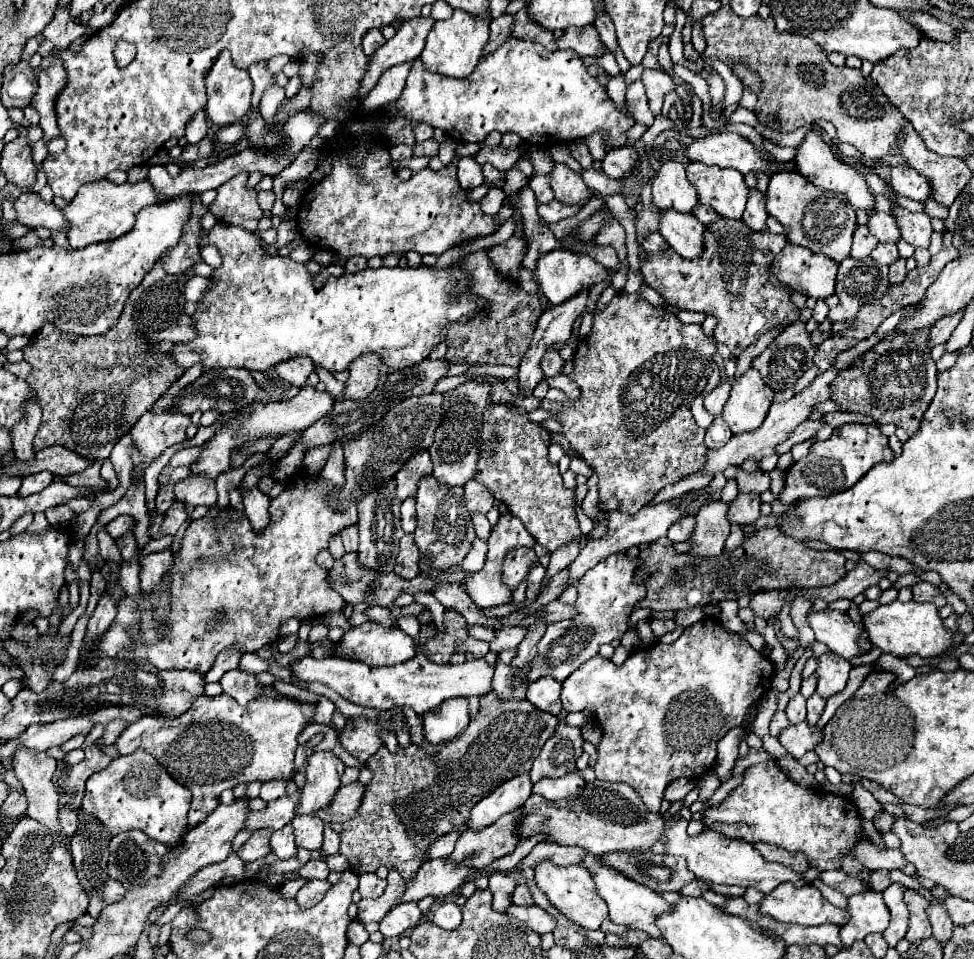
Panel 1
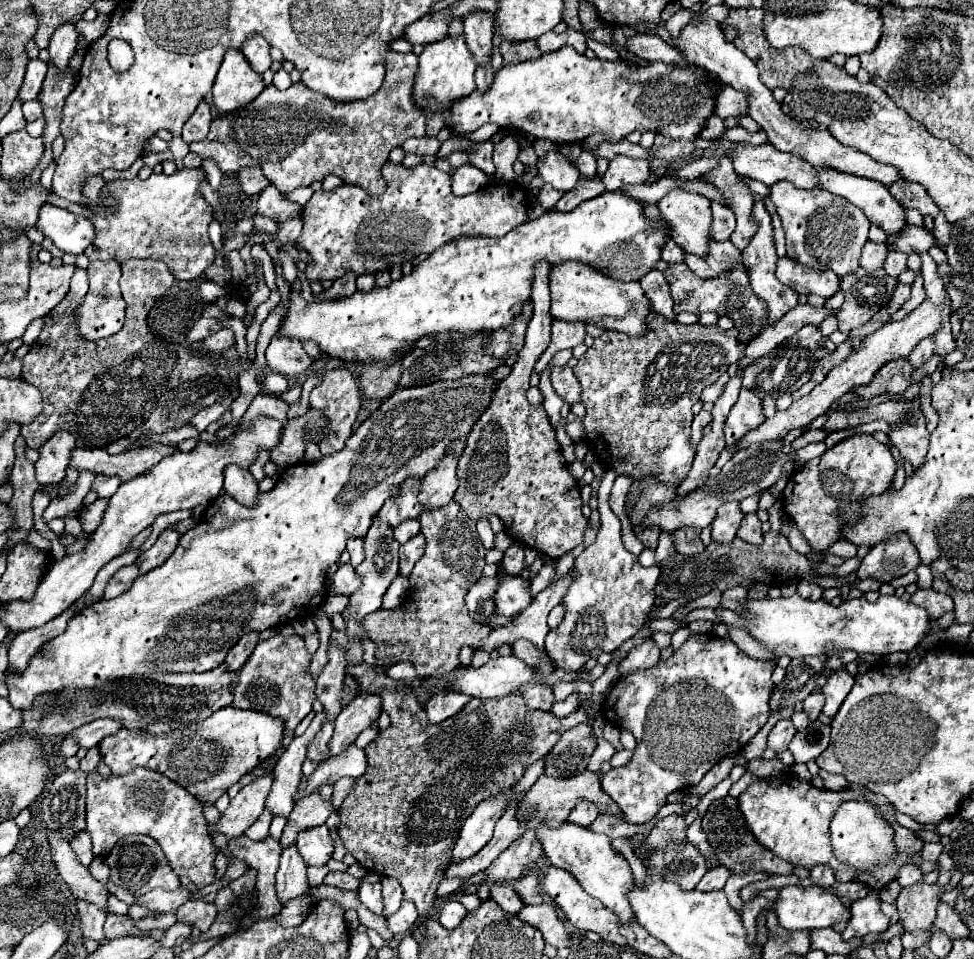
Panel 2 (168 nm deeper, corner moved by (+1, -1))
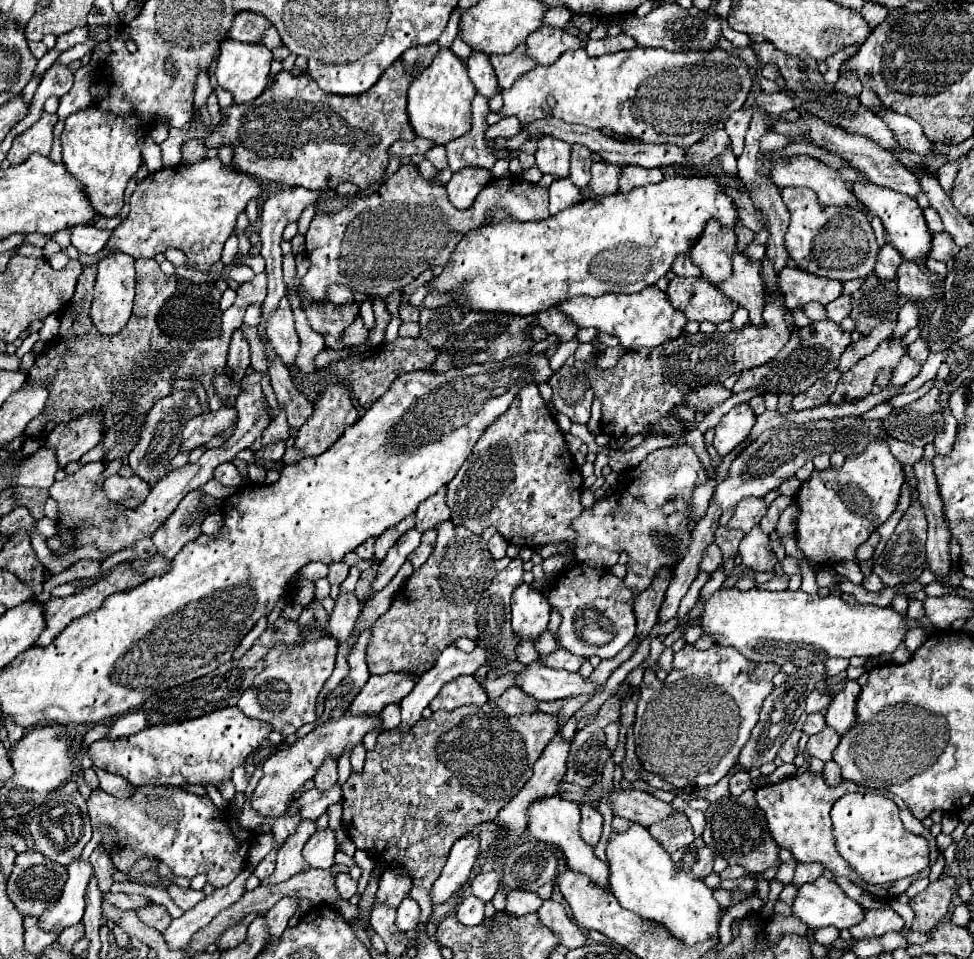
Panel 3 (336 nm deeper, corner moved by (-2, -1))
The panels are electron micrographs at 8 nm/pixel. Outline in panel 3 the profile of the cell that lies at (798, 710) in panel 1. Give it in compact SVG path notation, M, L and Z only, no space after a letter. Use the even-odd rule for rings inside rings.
M810 714L806 718L806 722L804 722L802 732L806 732L808 736L812 736L812 734L818 734L824 726L826 726L826 722L824 722L824 716L822 714Z

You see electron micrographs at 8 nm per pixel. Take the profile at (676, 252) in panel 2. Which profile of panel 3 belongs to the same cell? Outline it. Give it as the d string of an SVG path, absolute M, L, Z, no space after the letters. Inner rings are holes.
M688 254L678 256L678 258L674 260L674 264L672 264L672 270L674 270L674 274L678 274L678 276L700 276L700 268L692 262L692 258L690 258Z

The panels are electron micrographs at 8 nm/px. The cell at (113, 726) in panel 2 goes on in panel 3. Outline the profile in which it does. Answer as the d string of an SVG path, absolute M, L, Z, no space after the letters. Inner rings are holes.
M128 712L124 716L114 718L114 722L110 724L110 732L106 734L106 740L114 740L114 738L122 738L122 736L132 736L140 730L144 730L148 726L144 712Z

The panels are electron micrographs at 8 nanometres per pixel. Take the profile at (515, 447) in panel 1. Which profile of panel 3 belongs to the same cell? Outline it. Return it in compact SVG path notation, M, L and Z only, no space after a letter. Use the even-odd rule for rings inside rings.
M530 382L516 394L510 408L484 430L470 458L462 464L458 474L448 484L448 506L452 510L450 520L476 534L482 534L482 530L486 530L488 526L496 526L496 530L514 546L542 548L546 544L568 542L572 548L576 540L572 520L576 520L584 510L580 504L580 492L580 468L576 466L568 450L564 434L546 410L536 384Z

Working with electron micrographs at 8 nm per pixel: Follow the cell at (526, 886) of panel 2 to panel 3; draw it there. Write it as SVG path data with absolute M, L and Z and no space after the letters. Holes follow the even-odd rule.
M528 840L520 846L516 846L514 850L508 850L510 856L504 858L502 864L502 882L508 888L520 888L520 890L528 890L534 894L540 894L542 900L548 900L554 888L554 880L556 880L556 868L558 868L558 858L552 846L544 846L544 842L536 842L536 840Z

